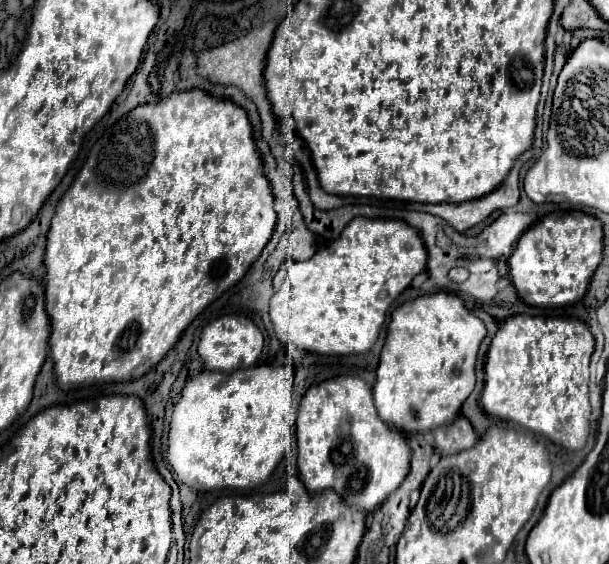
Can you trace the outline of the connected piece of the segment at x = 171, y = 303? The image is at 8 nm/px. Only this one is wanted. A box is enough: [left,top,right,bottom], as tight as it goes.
[46,90,276,390]

